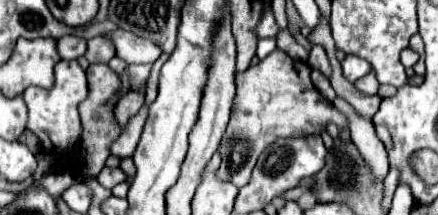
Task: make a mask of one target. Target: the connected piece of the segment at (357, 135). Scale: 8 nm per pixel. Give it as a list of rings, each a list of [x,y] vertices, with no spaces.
[[[337,97],[333,101],[333,105],[339,111],[345,111],[345,115],[349,115],[349,129],[351,129],[353,145],[361,153],[361,157],[363,157],[365,165],[369,167],[371,175],[375,177],[375,181],[383,181],[389,171],[389,163],[387,163],[385,147],[381,145],[381,141],[375,135],[373,123],[363,119],[361,115],[357,115],[353,111],[353,107],[349,107],[349,103],[345,103],[345,99],[341,99],[341,97]]]

